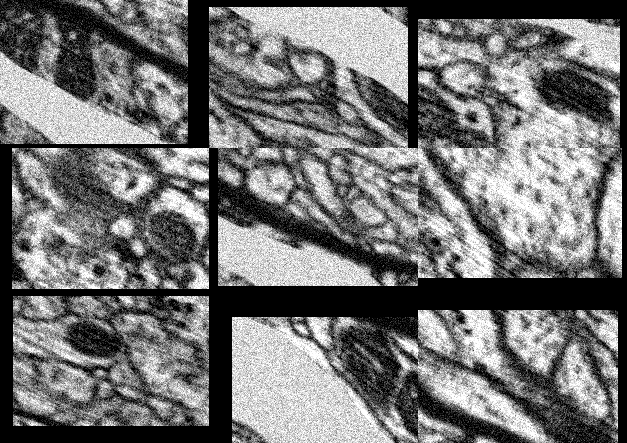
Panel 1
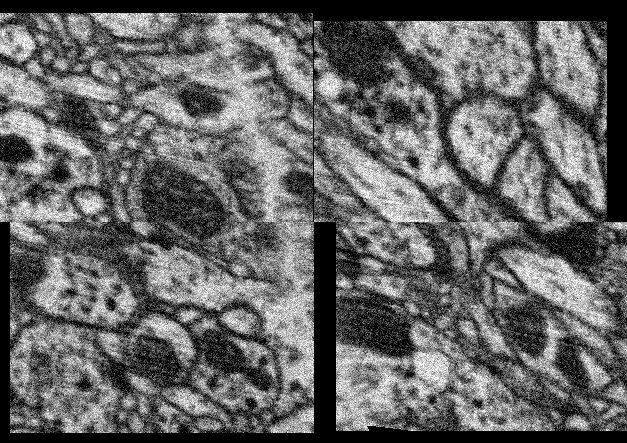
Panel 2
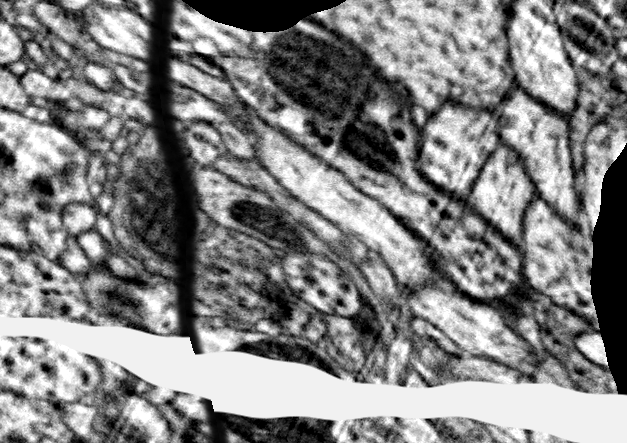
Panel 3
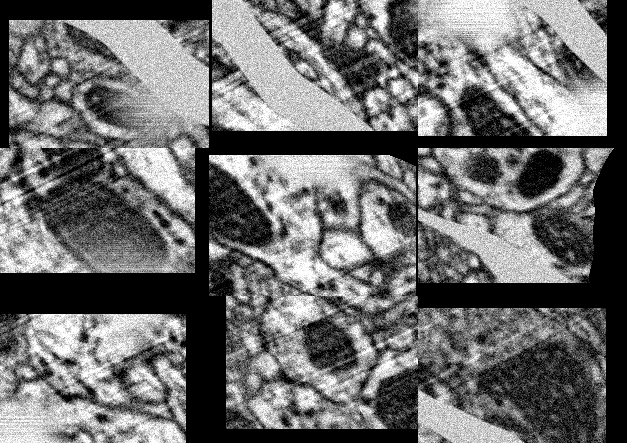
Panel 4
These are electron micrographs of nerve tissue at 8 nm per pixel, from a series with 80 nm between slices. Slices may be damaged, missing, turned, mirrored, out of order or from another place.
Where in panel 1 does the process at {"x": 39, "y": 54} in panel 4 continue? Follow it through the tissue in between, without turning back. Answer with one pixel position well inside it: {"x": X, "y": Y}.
{"x": 129, "y": 382}

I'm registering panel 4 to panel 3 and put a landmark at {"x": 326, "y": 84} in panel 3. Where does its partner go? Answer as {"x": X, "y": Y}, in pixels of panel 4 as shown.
{"x": 101, "y": 219}

